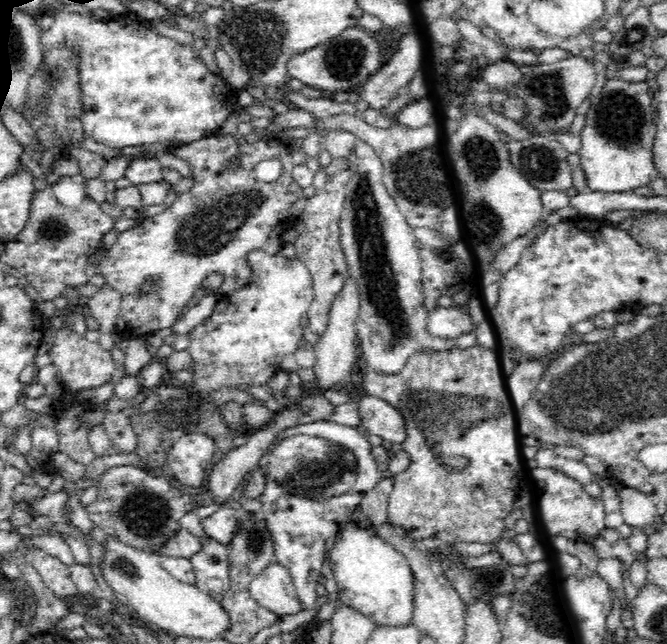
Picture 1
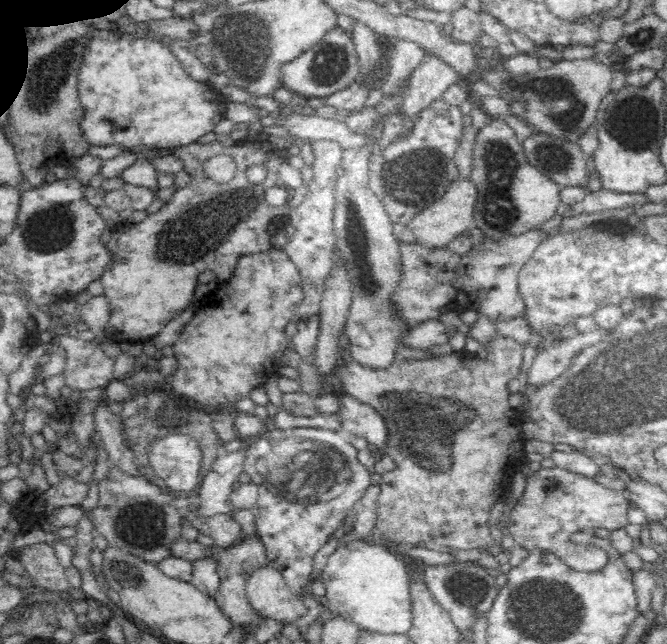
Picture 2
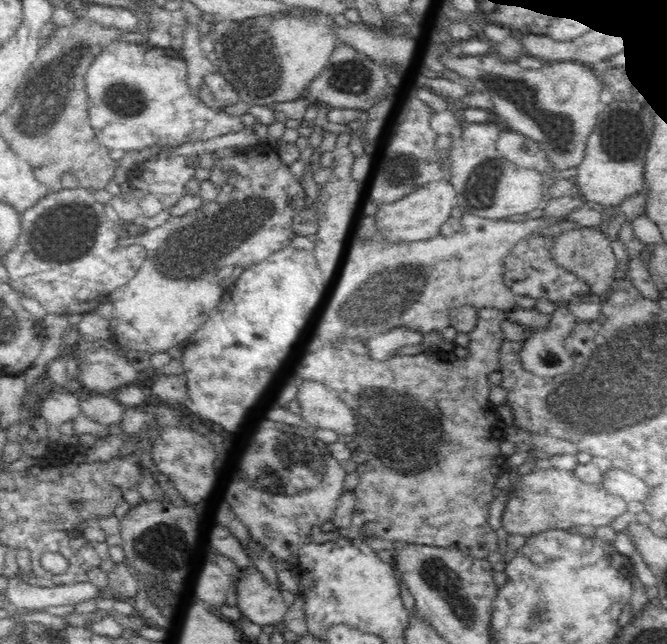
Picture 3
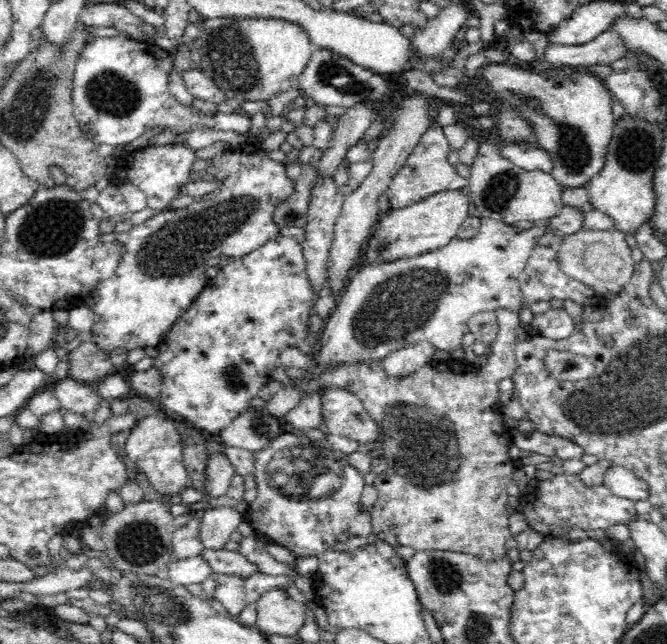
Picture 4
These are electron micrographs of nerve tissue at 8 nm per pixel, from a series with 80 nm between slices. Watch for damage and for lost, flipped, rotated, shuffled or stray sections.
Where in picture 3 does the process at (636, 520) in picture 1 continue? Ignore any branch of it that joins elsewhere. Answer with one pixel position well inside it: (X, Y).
(627, 487)

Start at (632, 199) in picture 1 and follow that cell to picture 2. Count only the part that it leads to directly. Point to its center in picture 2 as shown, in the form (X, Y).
(603, 201)

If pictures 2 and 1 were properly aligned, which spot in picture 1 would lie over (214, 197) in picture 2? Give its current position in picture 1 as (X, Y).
(225, 194)

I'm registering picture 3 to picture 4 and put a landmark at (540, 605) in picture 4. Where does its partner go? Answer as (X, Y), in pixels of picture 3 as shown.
(530, 601)

